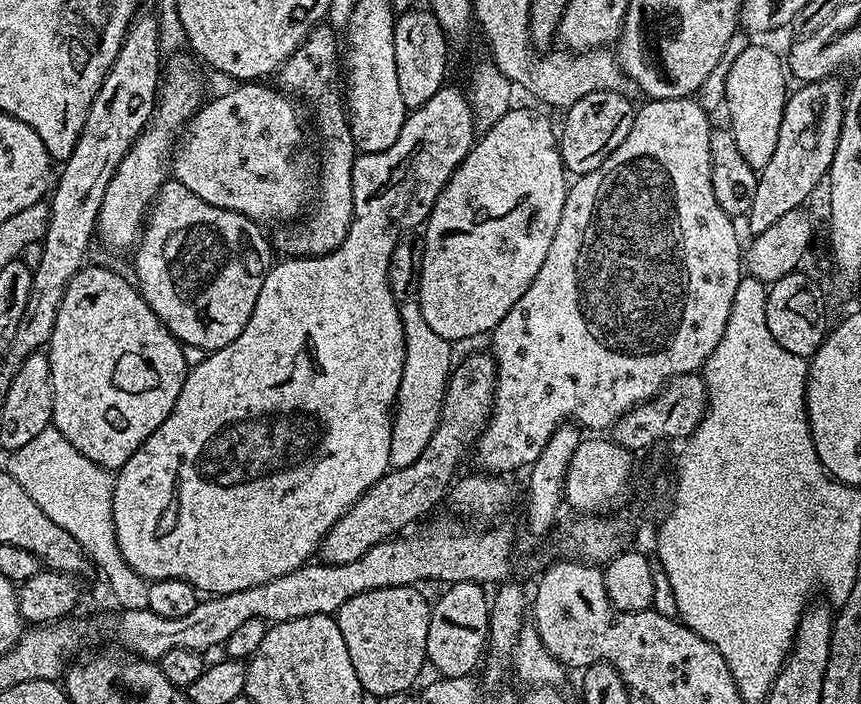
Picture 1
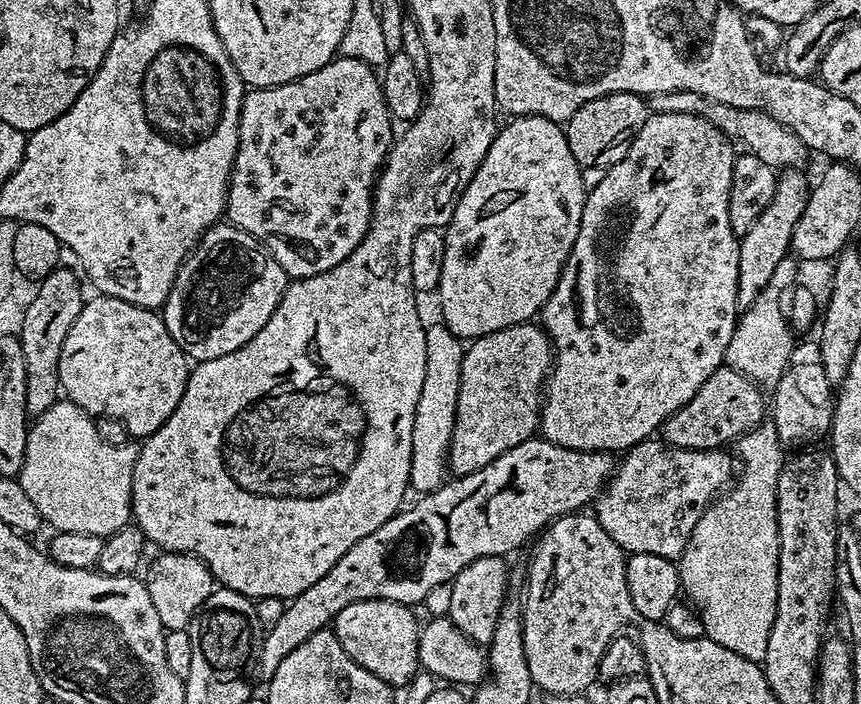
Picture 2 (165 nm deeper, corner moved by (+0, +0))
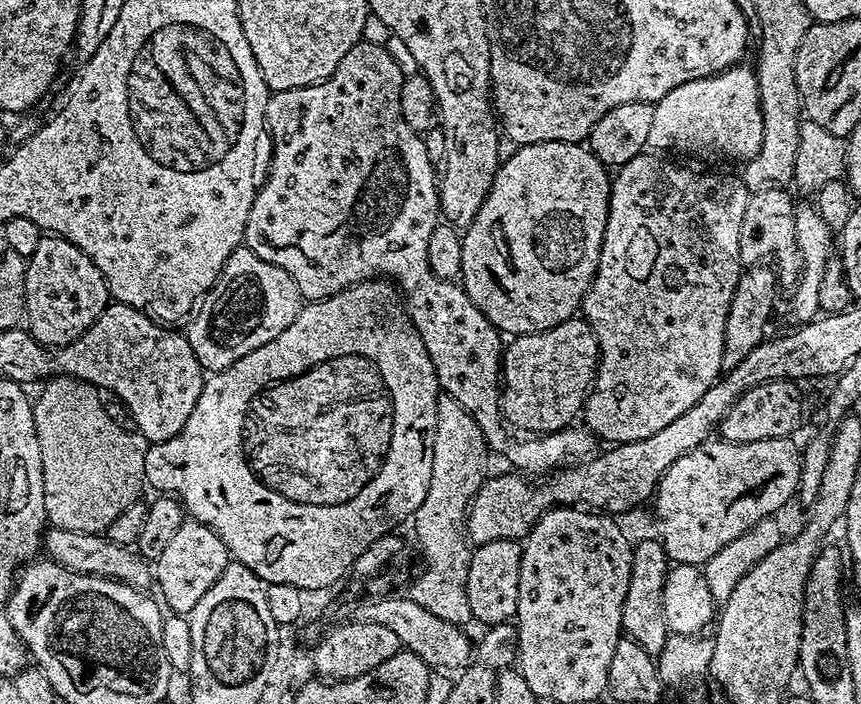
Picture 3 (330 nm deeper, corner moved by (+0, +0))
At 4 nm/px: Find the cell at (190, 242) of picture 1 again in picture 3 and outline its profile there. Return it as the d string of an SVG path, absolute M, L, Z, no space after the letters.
M241 246L226 258L212 291L203 297L203 304L204 312L197 311L191 317L192 325L186 328L186 335L200 365L214 373L238 362L238 358L250 354L250 350L258 350L258 346L278 338L278 334L298 318L302 297L294 278L290 278L286 270Z

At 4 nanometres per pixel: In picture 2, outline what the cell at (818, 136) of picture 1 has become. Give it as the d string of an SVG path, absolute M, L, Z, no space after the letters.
M789 166L777 175L774 196L767 203L766 210L762 210L754 226L750 226L750 230L746 230L746 234L739 237L737 309L752 307L758 294L762 294L766 282L774 278L778 262L789 259L794 226L798 226L798 218L802 218L802 210L806 210L810 191L810 180L808 184L807 178L799 172L800 170L799 167Z

